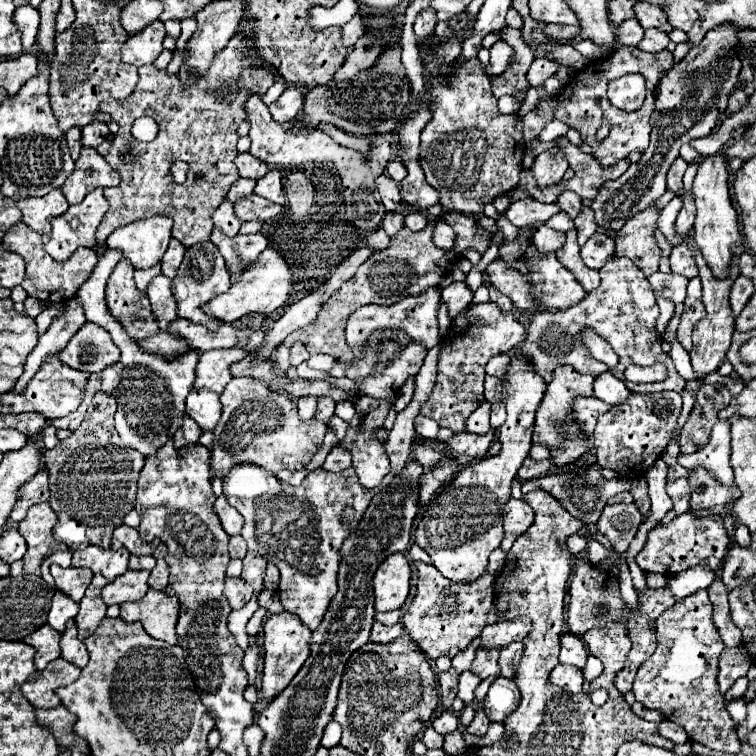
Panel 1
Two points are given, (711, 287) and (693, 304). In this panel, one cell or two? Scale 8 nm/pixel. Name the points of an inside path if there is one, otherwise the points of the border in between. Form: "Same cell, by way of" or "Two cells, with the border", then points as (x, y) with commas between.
Two cells, with the border (689, 353), (693, 346), (692, 332), (696, 324), (702, 318), (705, 318), (706, 313), (704, 303), (702, 302), (702, 283), (699, 277)

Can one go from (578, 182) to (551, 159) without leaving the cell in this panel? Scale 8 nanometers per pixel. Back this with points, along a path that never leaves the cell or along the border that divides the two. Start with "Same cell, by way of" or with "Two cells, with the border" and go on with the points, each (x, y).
Two cells, with the border (554, 144), (558, 148), (560, 148), (560, 150), (564, 153), (564, 156), (568, 161), (569, 167)

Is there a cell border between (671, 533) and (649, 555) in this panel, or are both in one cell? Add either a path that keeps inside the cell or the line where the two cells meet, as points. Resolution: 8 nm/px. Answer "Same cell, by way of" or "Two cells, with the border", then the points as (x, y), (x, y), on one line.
Same cell, by way of (655, 537)

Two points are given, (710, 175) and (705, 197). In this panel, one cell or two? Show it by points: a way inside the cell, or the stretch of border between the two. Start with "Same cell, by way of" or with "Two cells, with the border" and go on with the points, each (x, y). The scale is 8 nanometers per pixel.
Same cell, by way of (711, 186)

